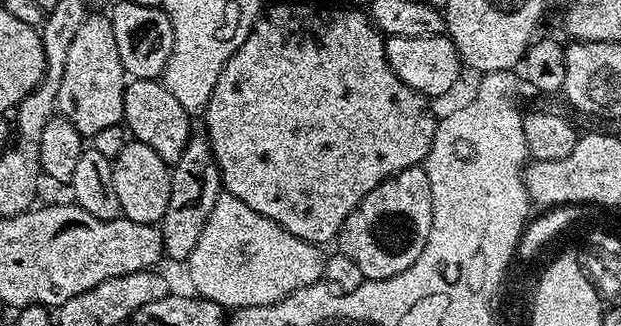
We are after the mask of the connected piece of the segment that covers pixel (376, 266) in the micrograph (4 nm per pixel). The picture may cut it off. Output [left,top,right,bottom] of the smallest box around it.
[336,165,432,282]

